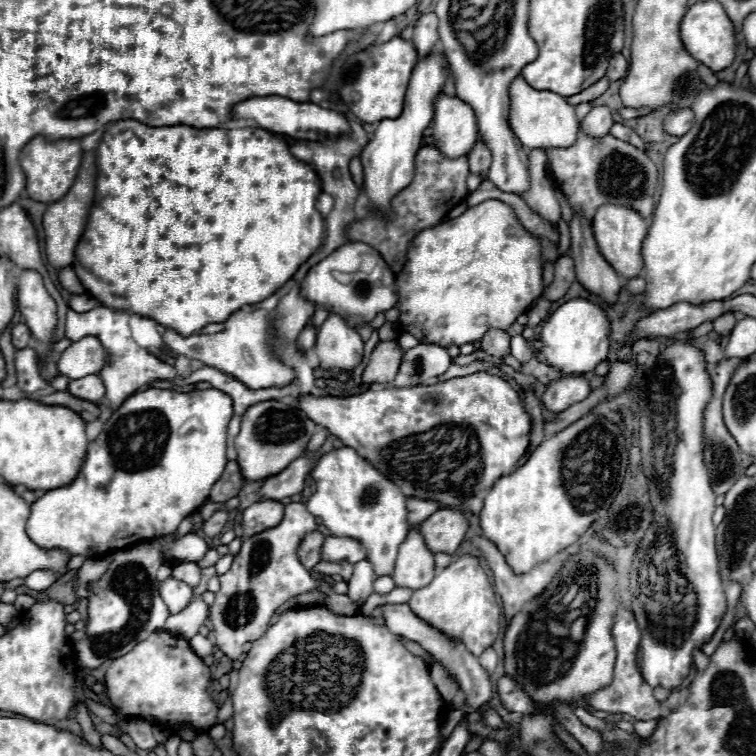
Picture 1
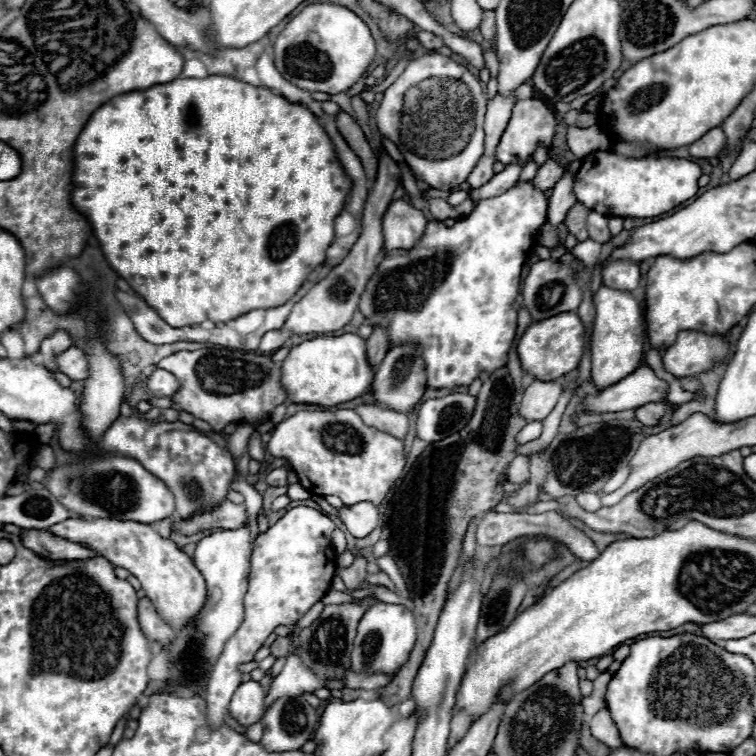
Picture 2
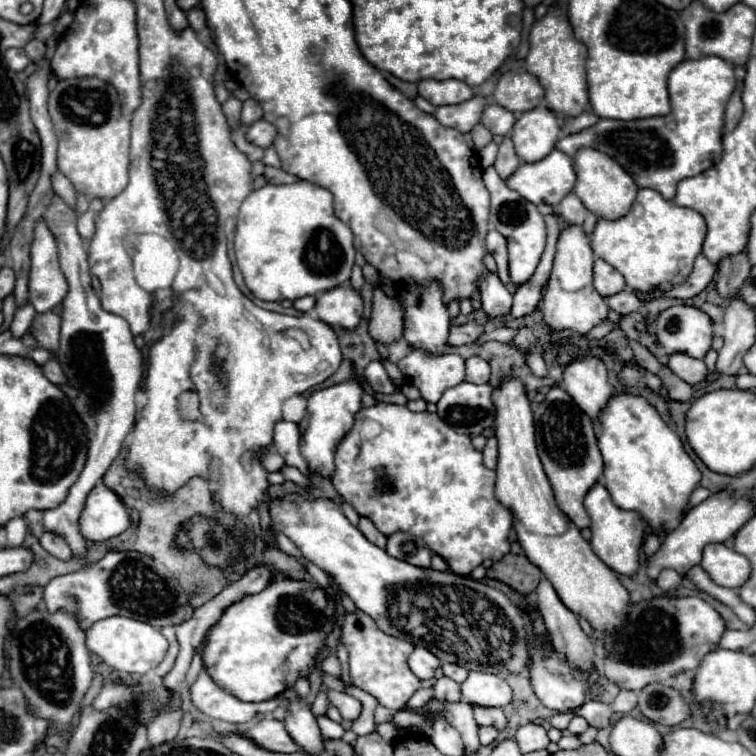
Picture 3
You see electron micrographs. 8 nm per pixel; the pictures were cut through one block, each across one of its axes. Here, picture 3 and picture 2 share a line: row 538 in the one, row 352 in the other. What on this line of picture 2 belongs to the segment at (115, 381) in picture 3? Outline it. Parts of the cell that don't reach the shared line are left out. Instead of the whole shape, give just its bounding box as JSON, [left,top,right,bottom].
[58,348,88,380]

